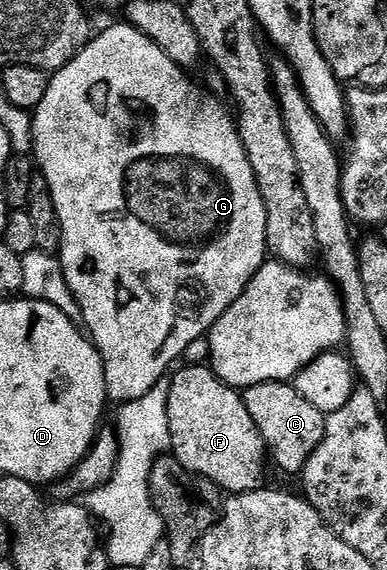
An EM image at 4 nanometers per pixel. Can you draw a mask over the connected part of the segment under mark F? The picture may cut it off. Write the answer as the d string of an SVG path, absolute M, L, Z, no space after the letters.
M198 364L191 368L179 367L169 377L168 426L172 455L180 462L180 466L196 476L208 478L223 493L254 492L263 487L265 481L262 479L266 476L266 464L268 468L266 443L260 438L260 430L256 430L256 422L252 422L252 414L248 414L248 406L244 406L242 392L222 381L213 367L205 367L201 368Z

